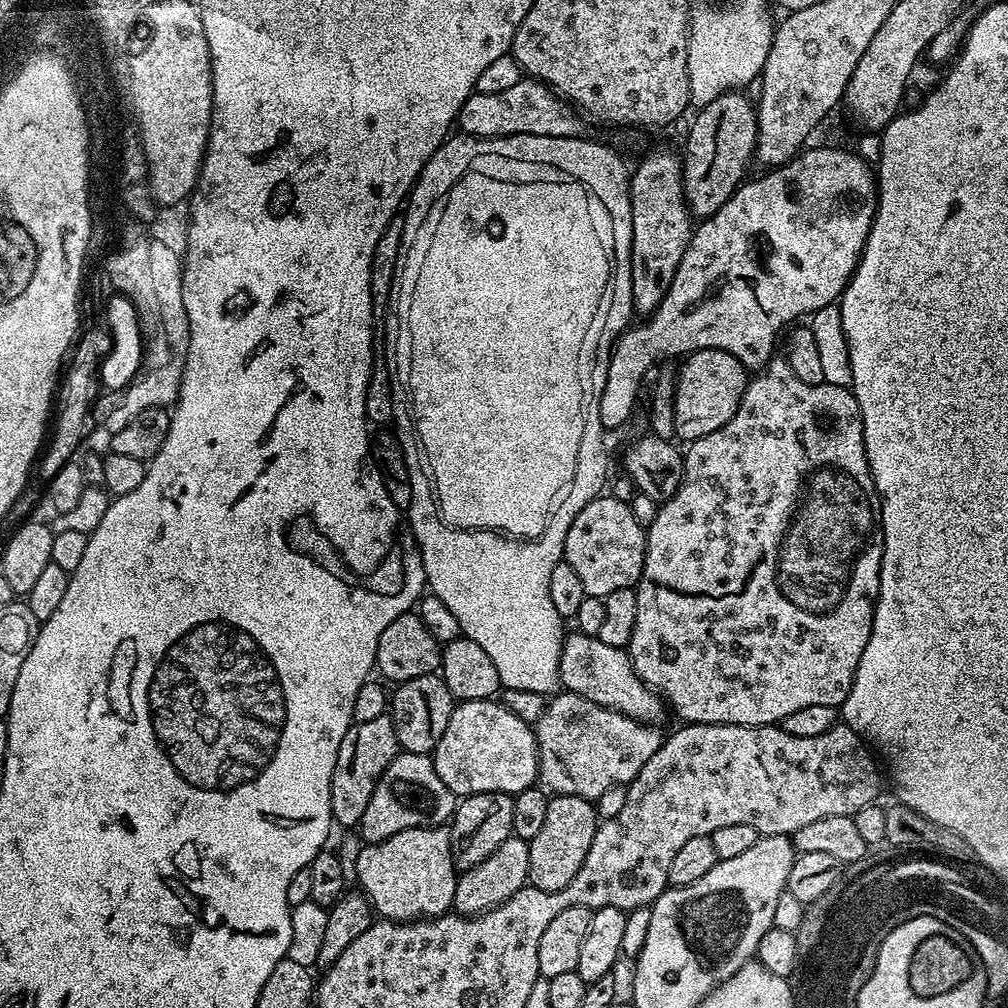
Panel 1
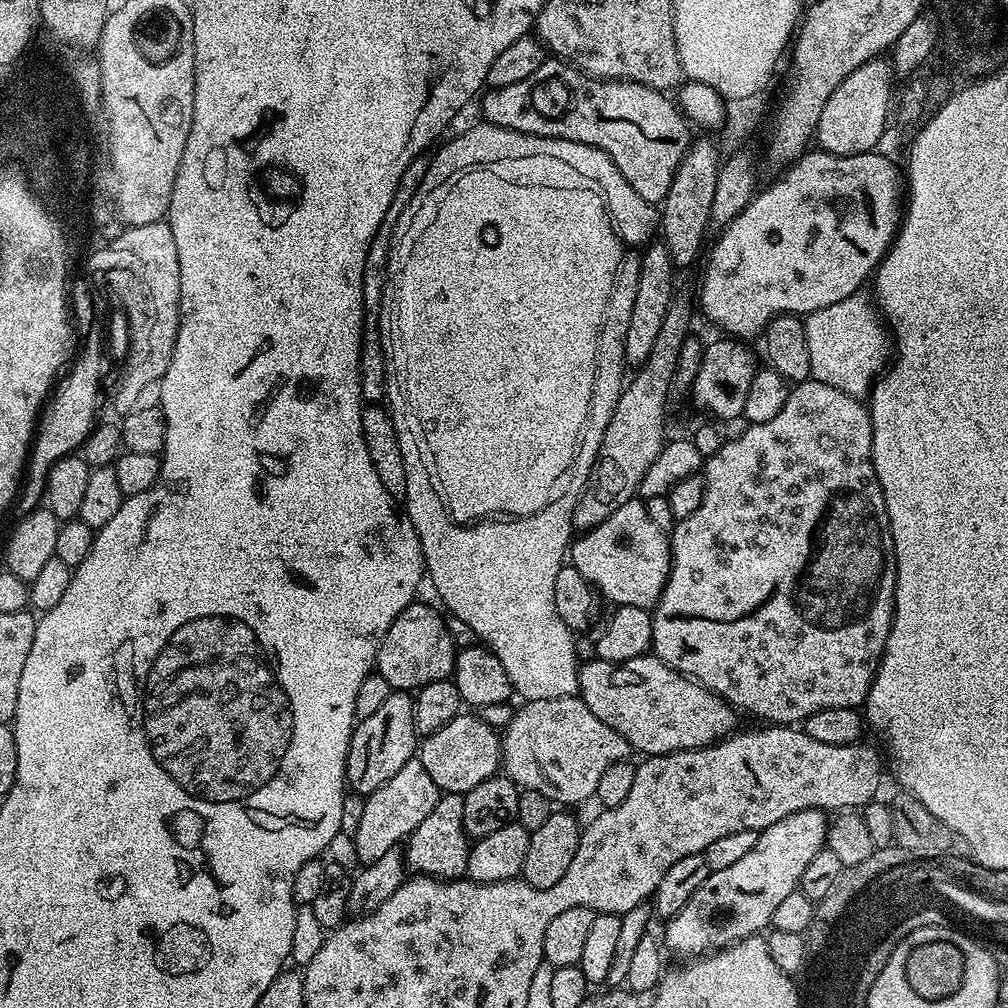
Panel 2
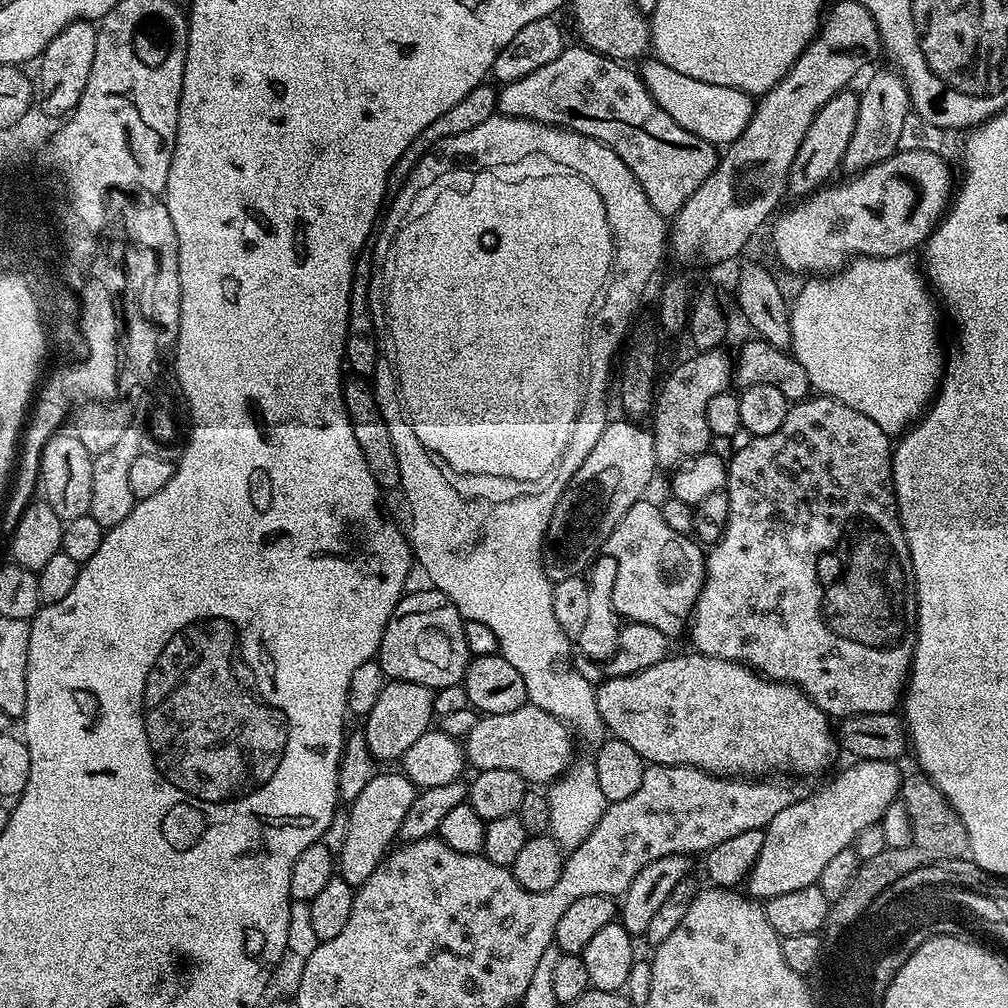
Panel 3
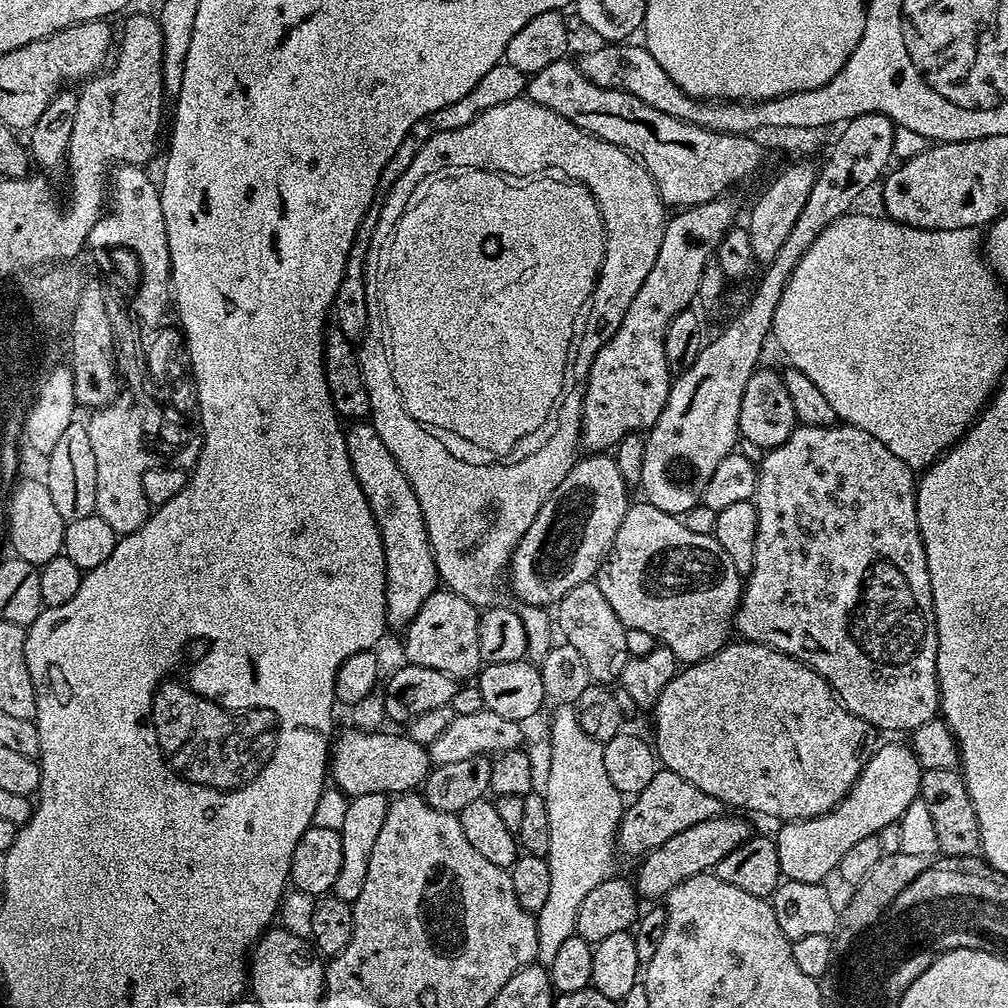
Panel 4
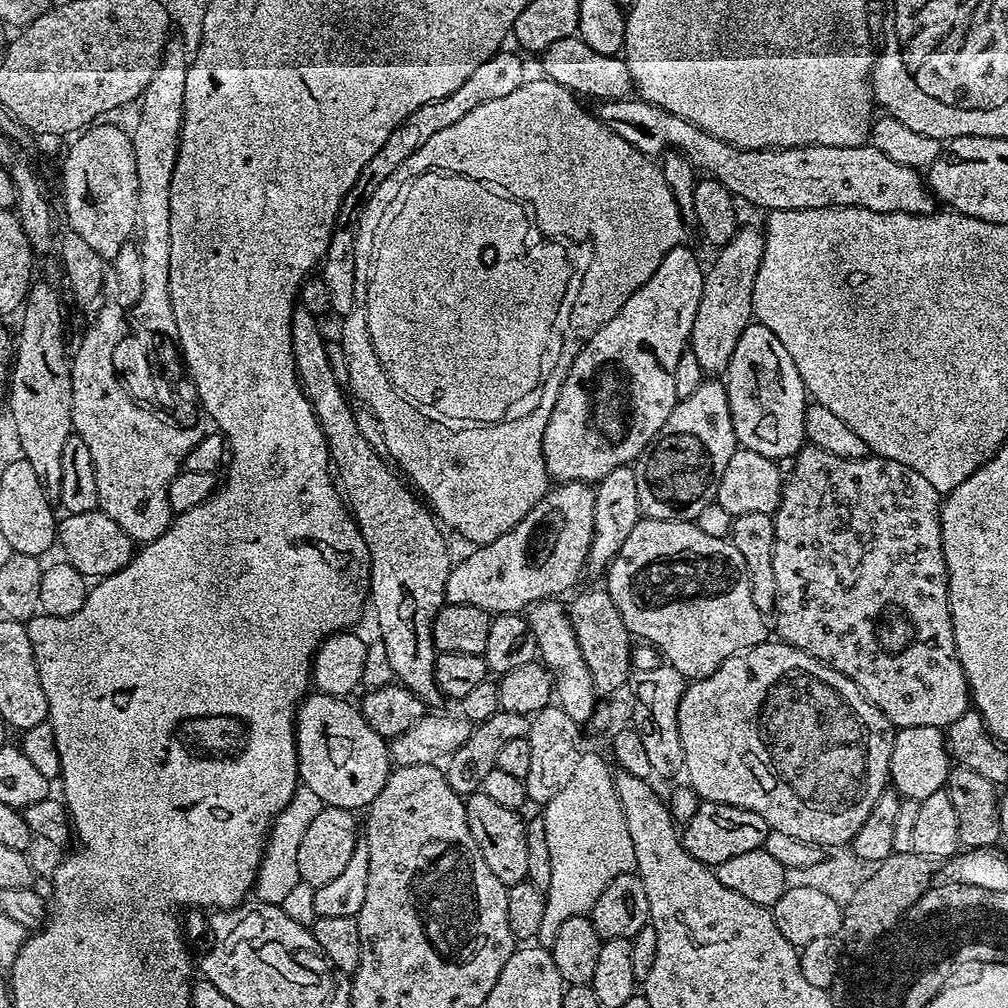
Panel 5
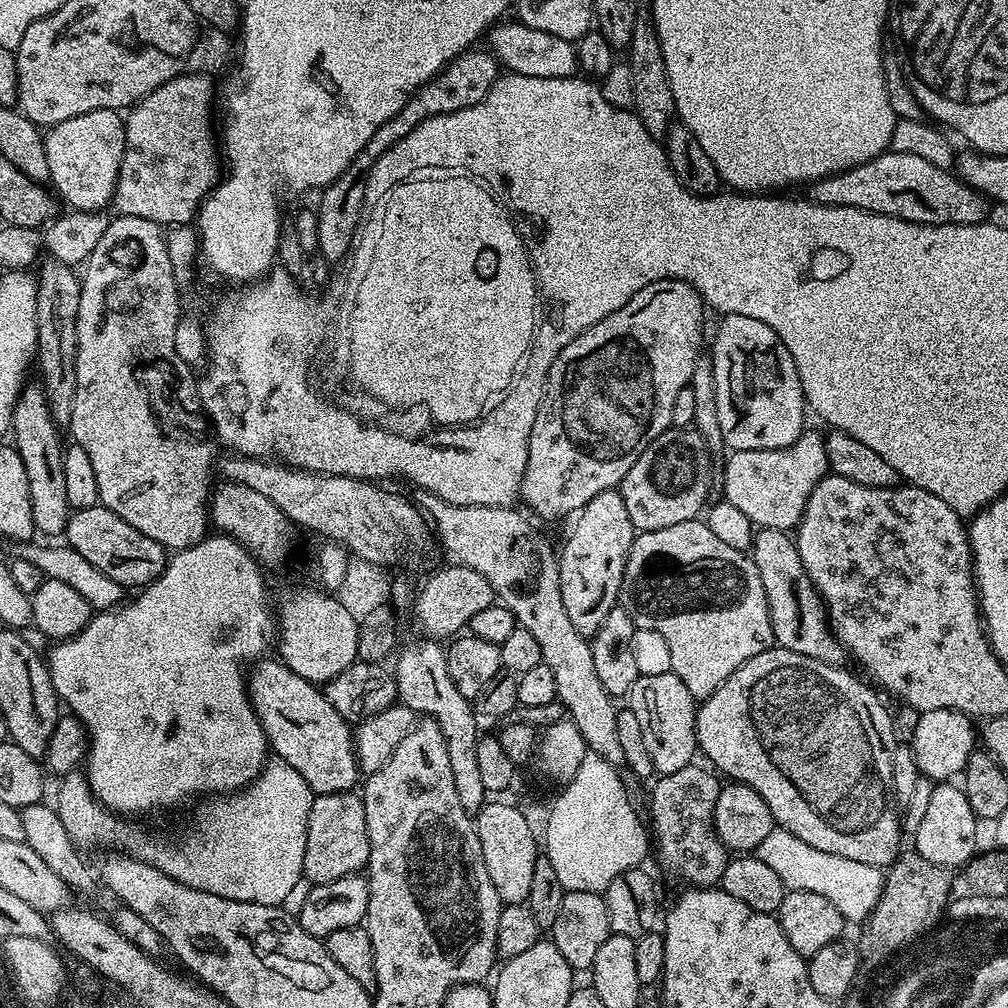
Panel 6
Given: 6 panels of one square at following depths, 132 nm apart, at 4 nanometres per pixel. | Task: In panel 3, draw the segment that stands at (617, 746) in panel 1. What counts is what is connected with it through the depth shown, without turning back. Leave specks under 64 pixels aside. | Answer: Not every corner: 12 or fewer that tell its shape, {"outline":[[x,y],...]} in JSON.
{"outline":[[526,703],[481,715],[462,743],[473,769],[548,786],[574,733]]}

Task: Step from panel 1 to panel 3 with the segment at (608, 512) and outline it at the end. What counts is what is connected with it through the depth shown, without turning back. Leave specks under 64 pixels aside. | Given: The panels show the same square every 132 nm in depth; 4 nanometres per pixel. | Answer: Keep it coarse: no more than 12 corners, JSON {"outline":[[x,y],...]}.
{"outline":[[634,502],[603,551],[617,617],[676,638],[706,552]]}

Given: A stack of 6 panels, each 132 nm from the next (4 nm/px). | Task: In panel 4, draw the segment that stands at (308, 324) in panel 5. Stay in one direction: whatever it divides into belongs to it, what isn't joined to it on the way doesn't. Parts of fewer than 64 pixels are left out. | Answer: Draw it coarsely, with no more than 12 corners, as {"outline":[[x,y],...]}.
{"outline":[[370,422],[347,429],[386,562],[388,628],[438,590],[422,506]]}

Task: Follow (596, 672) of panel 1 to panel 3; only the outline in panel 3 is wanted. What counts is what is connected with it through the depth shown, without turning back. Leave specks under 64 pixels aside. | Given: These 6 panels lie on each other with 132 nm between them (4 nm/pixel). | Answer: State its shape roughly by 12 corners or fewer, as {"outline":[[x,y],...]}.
{"outline":[[695,650],[596,688],[648,764],[812,776],[801,688]]}

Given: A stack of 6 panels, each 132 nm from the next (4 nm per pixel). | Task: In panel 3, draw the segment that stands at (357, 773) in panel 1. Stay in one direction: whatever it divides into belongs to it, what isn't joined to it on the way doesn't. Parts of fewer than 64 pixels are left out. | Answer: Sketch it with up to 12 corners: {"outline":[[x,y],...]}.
{"outline":[[388,680],[363,721],[377,761],[399,761],[432,727],[433,689]]}

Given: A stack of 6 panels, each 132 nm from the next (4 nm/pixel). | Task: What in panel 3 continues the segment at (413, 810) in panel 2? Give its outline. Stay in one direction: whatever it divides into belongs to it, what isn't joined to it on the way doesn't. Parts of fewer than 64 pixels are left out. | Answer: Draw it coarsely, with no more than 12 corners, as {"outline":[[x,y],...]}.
{"outline":[[377,771],[347,809],[338,874],[355,890],[399,837],[418,789]]}

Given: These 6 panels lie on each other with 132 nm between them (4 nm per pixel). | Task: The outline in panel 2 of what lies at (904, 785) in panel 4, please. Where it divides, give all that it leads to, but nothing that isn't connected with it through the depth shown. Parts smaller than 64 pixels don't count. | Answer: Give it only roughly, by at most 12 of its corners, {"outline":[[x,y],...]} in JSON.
{"outline":[[819,808],[760,833],[663,925],[699,958],[763,933],[826,846]]}

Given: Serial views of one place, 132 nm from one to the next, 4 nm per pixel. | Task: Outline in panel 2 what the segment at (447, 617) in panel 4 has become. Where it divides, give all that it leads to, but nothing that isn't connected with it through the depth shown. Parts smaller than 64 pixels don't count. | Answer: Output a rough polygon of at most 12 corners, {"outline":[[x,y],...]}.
{"outline":[[414,602],[394,618],[375,671],[393,690],[447,680],[445,617]]}

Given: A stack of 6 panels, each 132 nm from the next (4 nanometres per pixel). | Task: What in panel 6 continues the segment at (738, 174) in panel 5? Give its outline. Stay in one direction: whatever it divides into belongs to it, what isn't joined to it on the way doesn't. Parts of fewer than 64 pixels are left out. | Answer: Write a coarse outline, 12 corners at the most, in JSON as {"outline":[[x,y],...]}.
{"outline":[[893,150],[817,180],[816,204],[982,224],[988,197]]}

